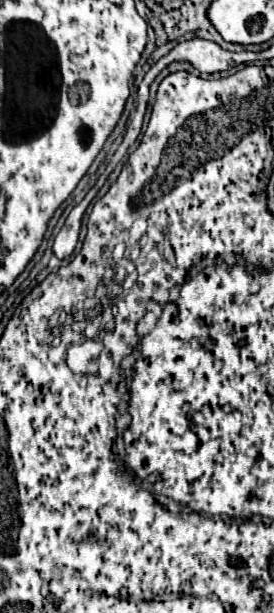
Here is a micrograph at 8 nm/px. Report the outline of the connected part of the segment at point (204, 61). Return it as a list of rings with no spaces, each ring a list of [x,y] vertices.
[[[193,39],[193,41],[181,41],[181,43],[177,43],[177,47],[171,49],[165,57],[161,57],[147,71],[147,75],[141,81],[139,91],[137,91],[137,111],[133,113],[128,128],[133,128],[141,133],[151,83],[173,61],[187,61],[197,71],[201,71],[201,73],[217,73],[217,71],[227,71],[227,69],[239,65],[239,53],[223,51],[219,45],[209,43],[205,39]]]

